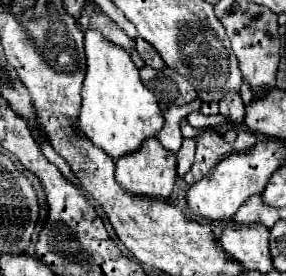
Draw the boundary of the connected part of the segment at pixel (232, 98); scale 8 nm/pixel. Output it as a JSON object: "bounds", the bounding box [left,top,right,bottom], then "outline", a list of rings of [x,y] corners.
{"bounds":[219,92,245,122],"outline":[[[233,92],[233,94],[225,94],[225,98],[221,98],[219,102],[221,106],[221,114],[225,114],[229,120],[233,122],[243,122],[243,114],[245,114],[245,104],[241,100],[241,94],[239,92]]]}

